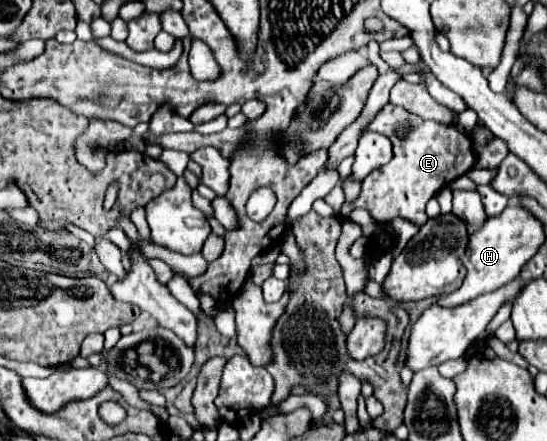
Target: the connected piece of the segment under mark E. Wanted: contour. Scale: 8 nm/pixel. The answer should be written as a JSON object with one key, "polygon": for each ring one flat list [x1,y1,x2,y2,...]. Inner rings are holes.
{"polygon":[[392,103,384,105,380,113,376,113,374,121,370,121,366,131,376,131,390,137,394,145,394,157,384,167,372,171,362,181,362,191,356,201,344,203,340,209,340,219,348,219,352,209,366,209,378,221,390,221,394,217,406,217,416,225,424,225,428,221,426,203,450,181,468,173,476,155,472,151,472,139,458,131,456,125,444,125,438,121,424,121,418,115,408,113,404,107,392,107]]}

